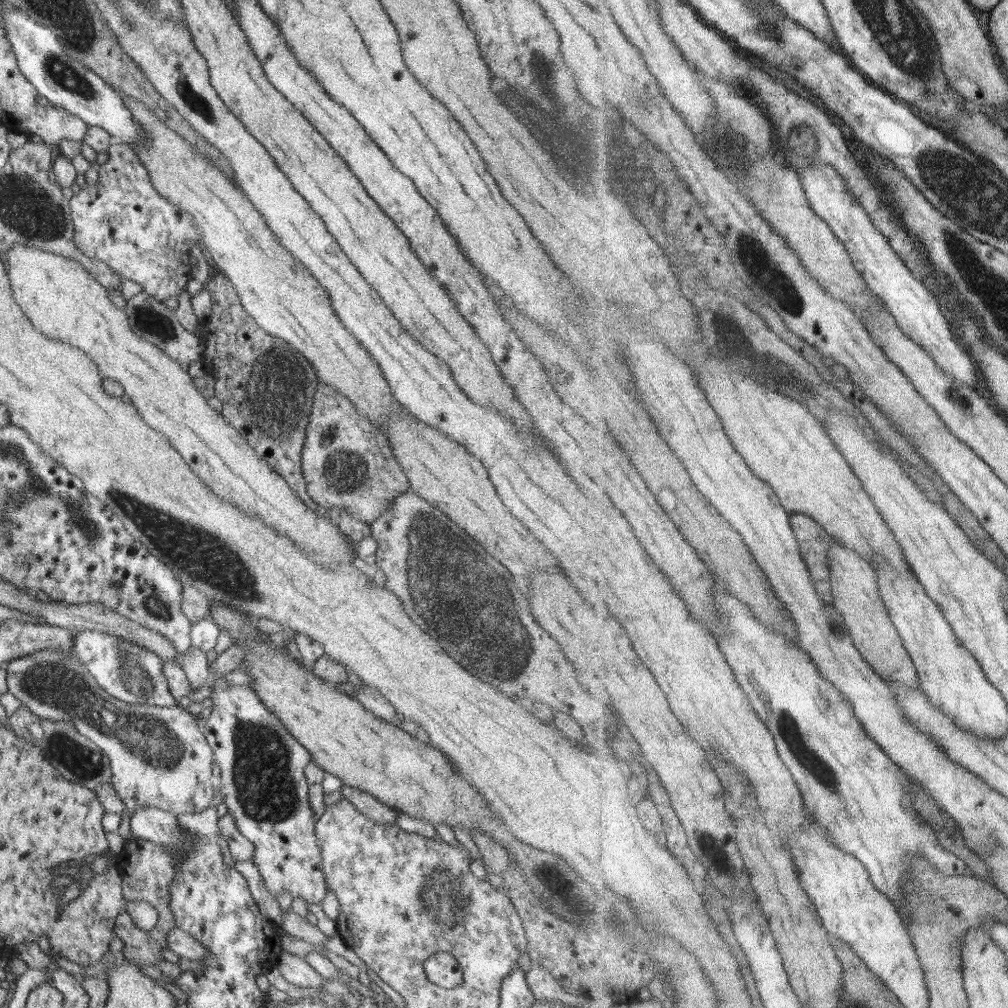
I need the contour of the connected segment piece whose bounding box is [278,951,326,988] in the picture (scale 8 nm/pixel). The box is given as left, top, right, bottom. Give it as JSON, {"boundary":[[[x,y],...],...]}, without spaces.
{"boundary":[[[286,951],[278,957],[278,967],[287,981],[299,987],[317,988],[326,982],[323,976],[306,962],[306,959]]]}

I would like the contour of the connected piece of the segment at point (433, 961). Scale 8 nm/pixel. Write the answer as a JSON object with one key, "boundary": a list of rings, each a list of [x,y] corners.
{"boundary":[[[434,953],[425,960],[424,968],[428,980],[442,988],[450,990],[464,982],[462,967],[450,953]]]}

